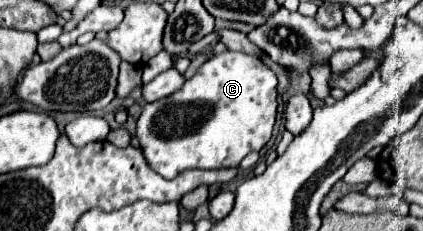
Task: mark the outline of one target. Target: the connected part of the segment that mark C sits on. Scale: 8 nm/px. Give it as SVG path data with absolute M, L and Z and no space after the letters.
M214 54L172 96L144 106L136 120L144 160L166 180L190 168L236 168L246 154L258 152L272 136L278 112L276 84L274 72L254 56Z

